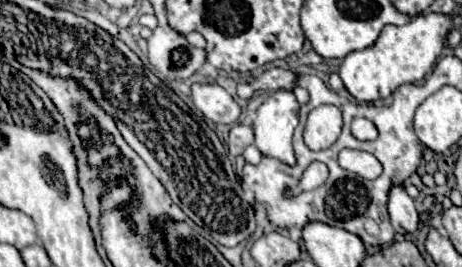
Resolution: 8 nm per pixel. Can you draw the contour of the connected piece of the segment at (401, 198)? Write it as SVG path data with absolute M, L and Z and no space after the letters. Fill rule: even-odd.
M393 187L389 193L389 219L395 231L403 235L417 231L419 215L415 209L415 201L405 193L403 187Z

